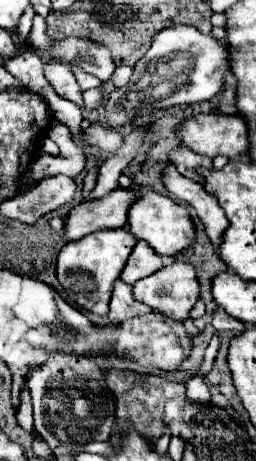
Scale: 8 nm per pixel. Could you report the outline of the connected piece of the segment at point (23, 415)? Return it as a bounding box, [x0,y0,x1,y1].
[16,384,35,432]

